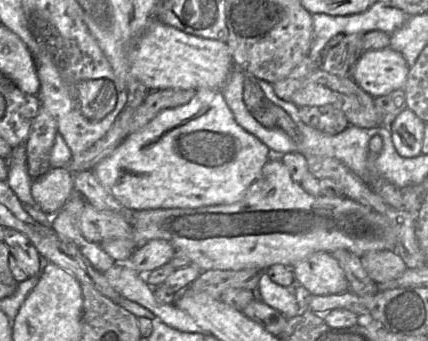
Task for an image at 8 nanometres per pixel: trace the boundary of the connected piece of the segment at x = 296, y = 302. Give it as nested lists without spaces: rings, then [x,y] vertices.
[[[264,272],[259,279],[258,288],[260,300],[283,314],[287,320],[309,311],[308,293],[297,287],[297,284],[293,288],[280,286]]]

